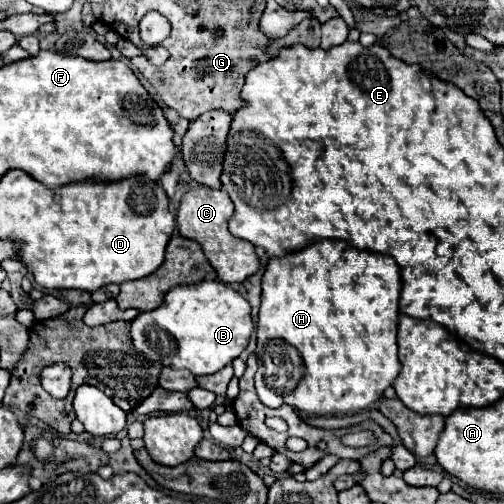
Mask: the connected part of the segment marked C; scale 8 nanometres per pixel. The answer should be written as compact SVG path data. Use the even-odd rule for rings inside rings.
M196 186L188 190L180 202L176 224L180 230L180 236L196 240L212 268L216 270L218 278L224 284L232 282L244 282L248 276L252 276L258 268L258 256L254 252L254 246L242 238L236 238L228 232L228 218L234 214L234 206L230 204L230 198L226 196L226 190L212 190L206 186Z

